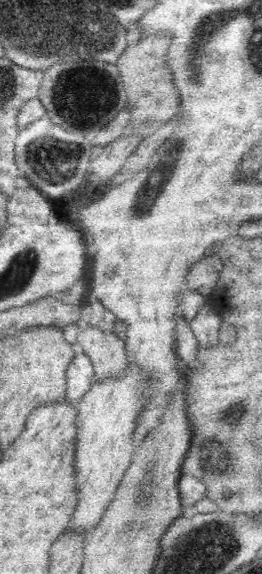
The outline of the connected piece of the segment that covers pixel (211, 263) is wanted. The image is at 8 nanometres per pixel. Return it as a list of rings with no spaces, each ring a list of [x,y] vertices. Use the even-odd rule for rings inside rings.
[[[209,256],[209,258],[199,260],[197,264],[190,266],[185,274],[185,283],[188,290],[197,290],[203,296],[211,294],[215,290],[221,268],[223,268],[223,264],[221,264],[221,260],[217,256]]]

